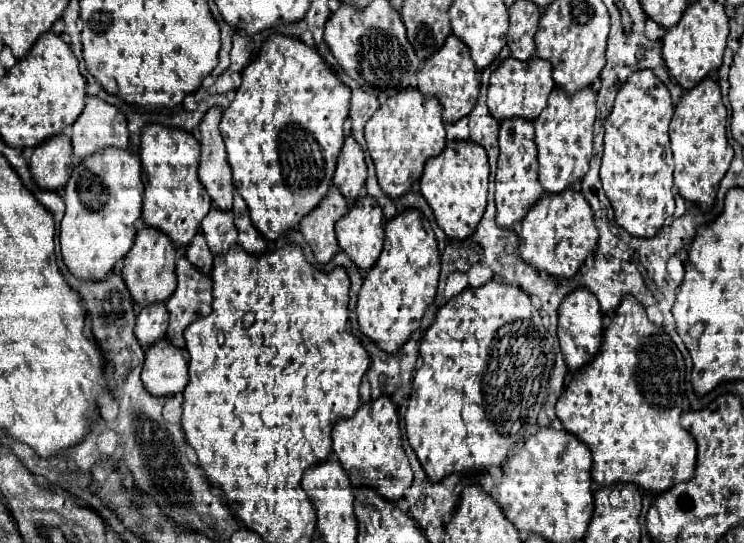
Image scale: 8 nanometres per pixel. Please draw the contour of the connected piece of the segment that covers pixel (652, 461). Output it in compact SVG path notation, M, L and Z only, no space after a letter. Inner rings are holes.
M624 297L596 359L584 365L566 385L556 403L556 415L564 429L576 435L592 453L592 479L600 487L612 483L634 483L648 493L664 493L676 483L690 481L696 469L696 443L686 429L680 427L682 401L686 397L684 359L674 341L646 317L646 309L634 299Z

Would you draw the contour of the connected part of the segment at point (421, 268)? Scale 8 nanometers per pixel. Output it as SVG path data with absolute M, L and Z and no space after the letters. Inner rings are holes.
M404 211L402 215L390 219L384 229L384 251L362 283L356 303L356 315L360 333L372 339L382 351L394 355L420 327L426 309L436 297L440 253L434 231L428 229L420 211Z

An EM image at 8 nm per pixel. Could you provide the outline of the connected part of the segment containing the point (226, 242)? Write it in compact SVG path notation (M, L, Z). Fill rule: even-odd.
M212 209L202 221L202 231L204 231L206 243L214 255L226 253L230 249L230 245L236 243L236 237L238 237L238 231L236 231L234 219L232 219L232 211Z

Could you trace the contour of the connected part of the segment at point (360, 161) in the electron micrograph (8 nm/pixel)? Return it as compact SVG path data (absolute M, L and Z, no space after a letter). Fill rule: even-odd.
M346 137L346 143L338 157L338 167L334 173L334 187L346 197L348 205L352 207L358 197L362 195L362 187L366 183L366 161L360 145L354 141L354 137Z

